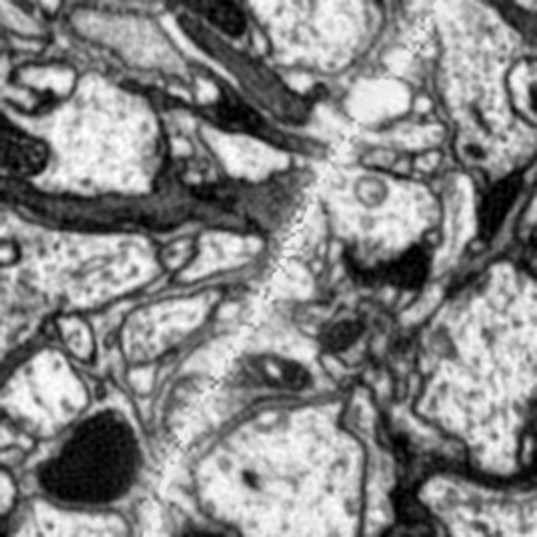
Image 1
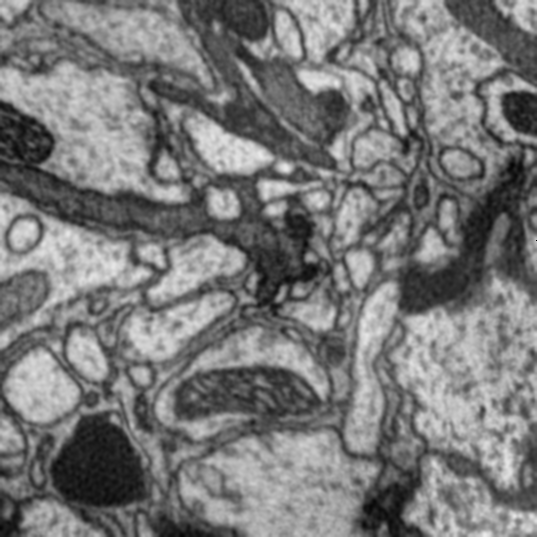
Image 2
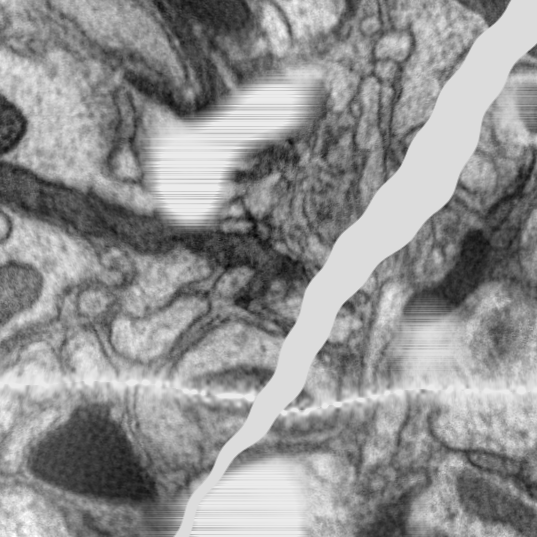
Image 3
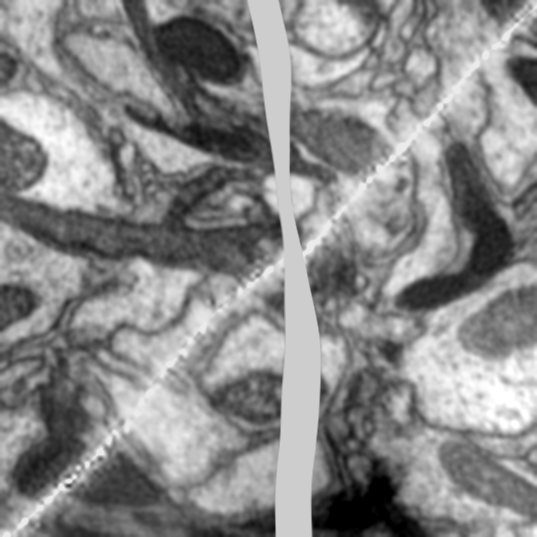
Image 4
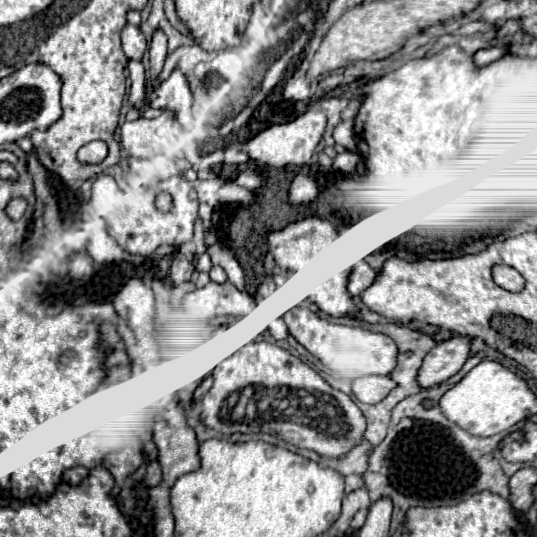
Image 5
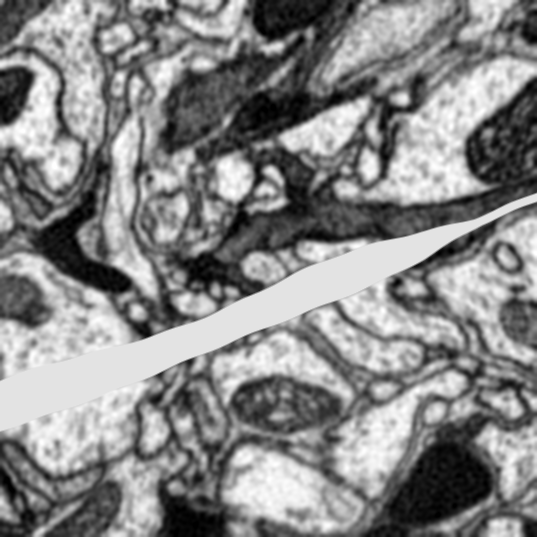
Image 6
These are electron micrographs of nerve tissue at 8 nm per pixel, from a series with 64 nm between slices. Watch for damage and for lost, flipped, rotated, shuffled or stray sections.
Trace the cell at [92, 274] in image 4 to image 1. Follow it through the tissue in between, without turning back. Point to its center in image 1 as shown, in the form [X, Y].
[176, 253]

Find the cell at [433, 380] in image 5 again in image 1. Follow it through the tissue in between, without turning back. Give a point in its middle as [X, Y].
[78, 336]

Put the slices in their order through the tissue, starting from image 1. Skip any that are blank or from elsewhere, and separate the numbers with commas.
1, 5, 2, 3, 6, 4

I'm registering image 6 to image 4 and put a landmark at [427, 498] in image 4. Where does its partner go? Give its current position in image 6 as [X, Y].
[141, 526]

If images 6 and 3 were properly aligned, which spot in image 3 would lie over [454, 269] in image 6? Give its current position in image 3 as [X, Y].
[54, 237]

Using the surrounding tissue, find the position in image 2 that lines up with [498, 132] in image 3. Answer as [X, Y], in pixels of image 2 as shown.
[484, 131]

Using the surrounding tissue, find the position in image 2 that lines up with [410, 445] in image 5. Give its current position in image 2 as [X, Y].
[112, 441]

